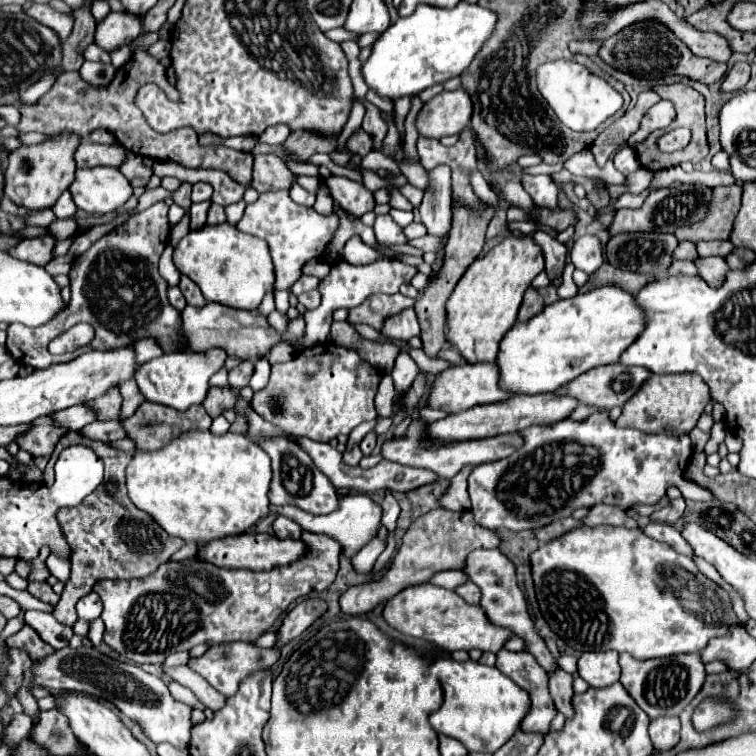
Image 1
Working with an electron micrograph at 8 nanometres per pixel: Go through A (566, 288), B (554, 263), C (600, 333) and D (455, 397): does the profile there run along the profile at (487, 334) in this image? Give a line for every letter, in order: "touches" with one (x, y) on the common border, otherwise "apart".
A: apart
B: touches (541, 249)
C: touches (502, 339)
D: touches (480, 360)

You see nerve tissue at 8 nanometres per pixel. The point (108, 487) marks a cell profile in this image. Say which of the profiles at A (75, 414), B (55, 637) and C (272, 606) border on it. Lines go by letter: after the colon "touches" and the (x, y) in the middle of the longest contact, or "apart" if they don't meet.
A: touches (76, 428)
B: touches (60, 621)
C: touches (130, 579)

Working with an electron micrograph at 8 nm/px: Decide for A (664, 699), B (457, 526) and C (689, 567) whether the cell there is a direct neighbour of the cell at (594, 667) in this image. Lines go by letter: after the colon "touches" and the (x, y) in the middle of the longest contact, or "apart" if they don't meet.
A: touches (620, 666)
B: apart
C: touches (601, 650)

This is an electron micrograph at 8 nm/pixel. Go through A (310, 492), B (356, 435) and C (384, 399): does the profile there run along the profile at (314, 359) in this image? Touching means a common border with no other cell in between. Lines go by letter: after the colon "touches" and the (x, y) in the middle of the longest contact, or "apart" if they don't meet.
A: touches (289, 433)
B: touches (361, 423)
C: touches (374, 397)

